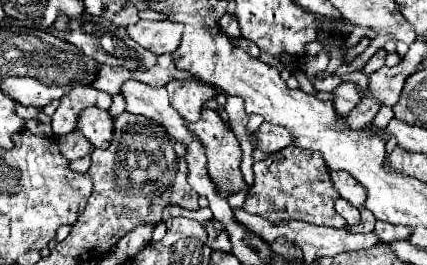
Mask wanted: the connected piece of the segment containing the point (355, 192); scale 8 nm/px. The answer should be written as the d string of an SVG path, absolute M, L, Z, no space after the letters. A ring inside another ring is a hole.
M331 172L331 182L335 186L335 190L341 194L341 198L345 198L347 202L351 202L355 208L365 204L365 190L361 188L361 184L347 172Z

